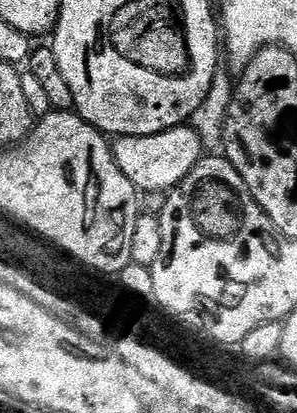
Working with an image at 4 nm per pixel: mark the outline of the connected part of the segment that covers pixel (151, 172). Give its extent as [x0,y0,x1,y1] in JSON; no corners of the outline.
[114,125,205,194]

